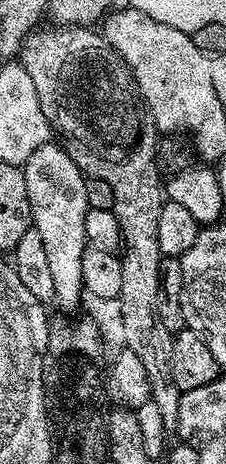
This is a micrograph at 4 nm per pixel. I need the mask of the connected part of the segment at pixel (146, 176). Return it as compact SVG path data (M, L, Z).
M44 27L36 28L23 40L23 46L19 49L17 58L18 64L23 66L25 71L29 71L29 79L33 79L33 87L37 90L37 103L41 103L41 111L45 111L45 119L51 124L52 130L56 134L59 133L64 137L65 148L71 157L77 163L77 167L87 177L96 177L97 179L105 179L105 183L109 183L110 189L113 191L113 212L117 223L119 224L119 236L121 238L121 295L117 298L117 306L119 305L119 321L123 324L123 337L126 348L133 351L133 355L137 355L137 359L141 359L141 367L145 367L145 371L149 375L149 383L151 384L151 399L150 401L157 407L157 411L161 411L161 419L163 420L164 430L171 431L176 428L175 420L177 419L177 407L179 406L179 389L173 383L173 375L171 374L171 352L173 351L173 335L165 327L165 323L161 323L161 315L159 314L159 282L161 274L159 271L159 263L161 254L157 247L157 219L161 216L161 207L165 200L165 185L161 180L161 170L157 164L157 130L151 115L147 111L146 105L143 104L143 97L139 94L139 88L135 85L135 80L131 78L131 73L127 70L127 64L119 57L105 38L102 32L96 31L91 27L50 27L51 29L43 29Z

